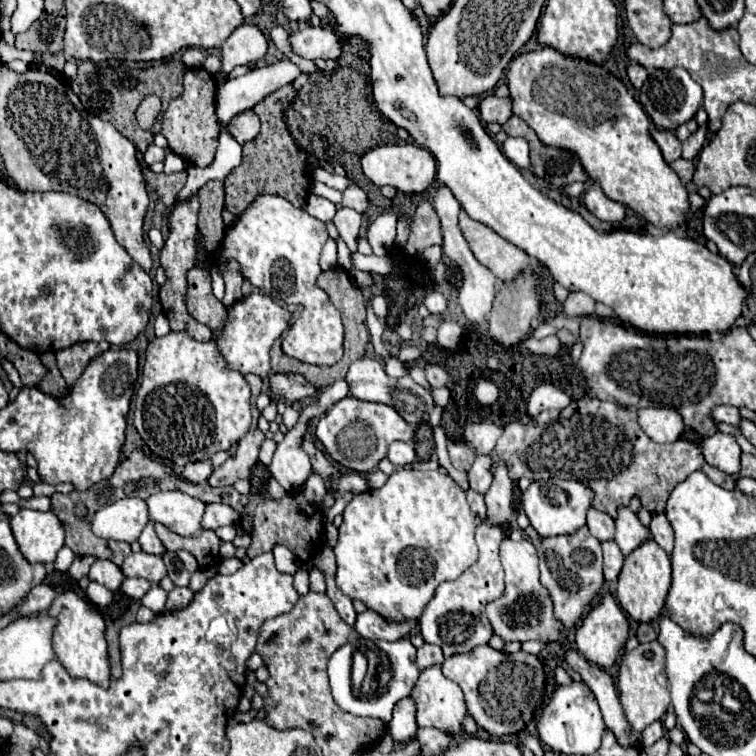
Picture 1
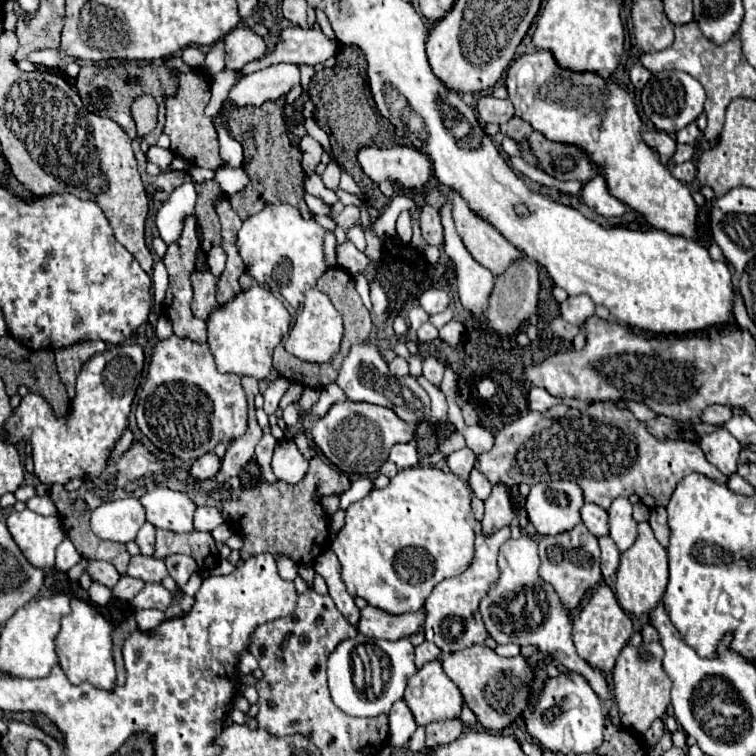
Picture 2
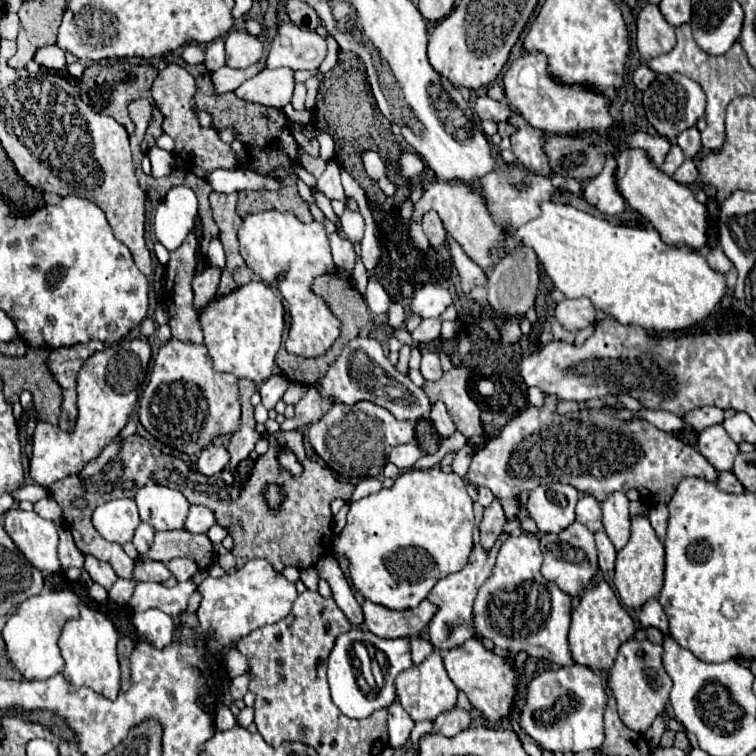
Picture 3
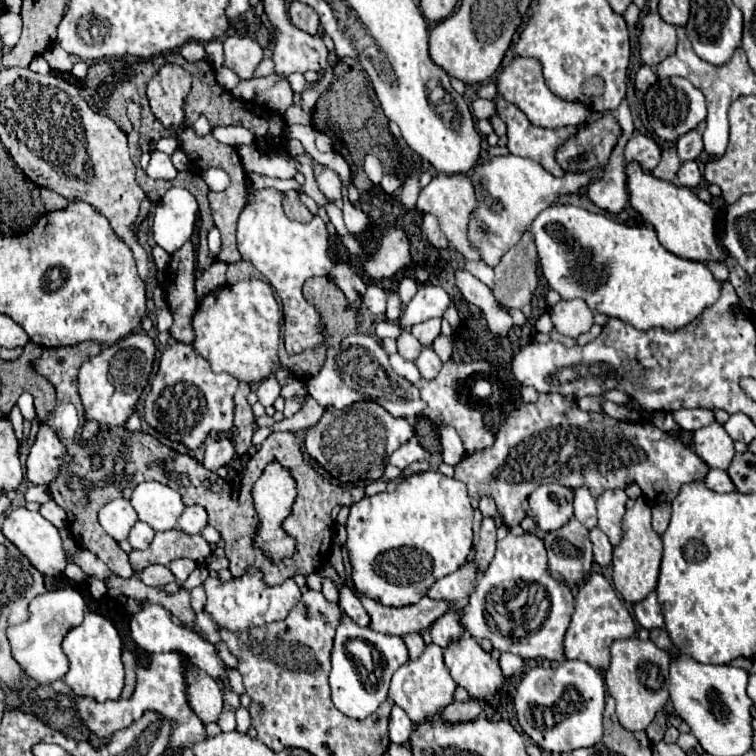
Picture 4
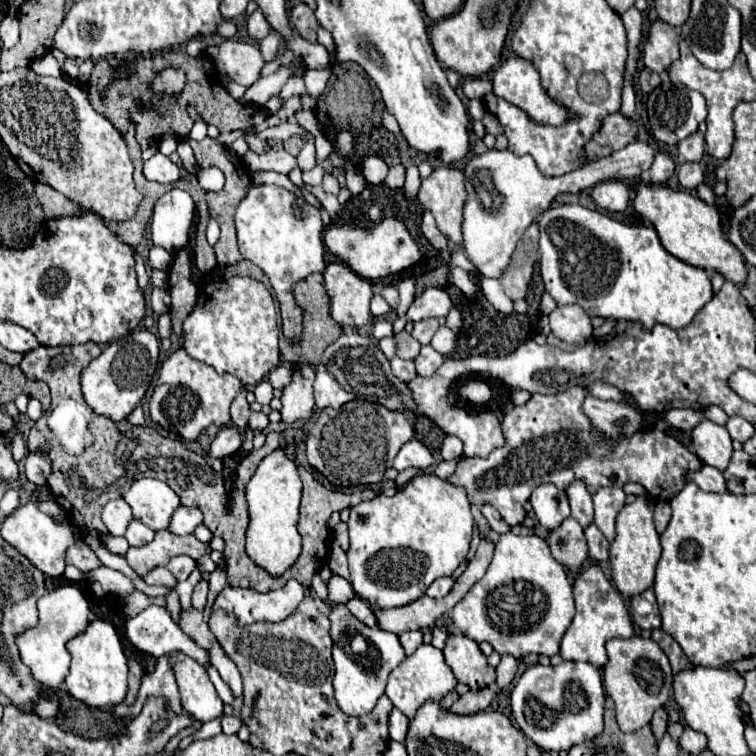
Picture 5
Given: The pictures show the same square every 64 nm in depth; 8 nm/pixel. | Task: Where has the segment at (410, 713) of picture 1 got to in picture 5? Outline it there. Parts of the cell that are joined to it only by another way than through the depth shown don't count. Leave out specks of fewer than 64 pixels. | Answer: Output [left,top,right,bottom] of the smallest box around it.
[388,708,408,742]

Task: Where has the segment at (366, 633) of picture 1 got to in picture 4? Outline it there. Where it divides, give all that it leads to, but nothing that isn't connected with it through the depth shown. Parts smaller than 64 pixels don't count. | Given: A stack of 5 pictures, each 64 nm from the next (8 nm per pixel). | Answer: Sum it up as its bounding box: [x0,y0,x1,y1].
[360,596,448,636]

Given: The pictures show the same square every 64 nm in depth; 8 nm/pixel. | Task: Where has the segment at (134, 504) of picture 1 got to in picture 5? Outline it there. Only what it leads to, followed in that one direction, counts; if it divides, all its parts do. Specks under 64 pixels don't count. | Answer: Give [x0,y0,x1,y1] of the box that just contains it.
[102,498,132,536]

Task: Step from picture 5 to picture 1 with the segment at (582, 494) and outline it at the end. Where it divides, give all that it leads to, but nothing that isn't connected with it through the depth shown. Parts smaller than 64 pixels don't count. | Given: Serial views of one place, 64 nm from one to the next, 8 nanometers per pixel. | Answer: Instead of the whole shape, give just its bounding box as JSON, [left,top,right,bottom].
[586,508,614,540]

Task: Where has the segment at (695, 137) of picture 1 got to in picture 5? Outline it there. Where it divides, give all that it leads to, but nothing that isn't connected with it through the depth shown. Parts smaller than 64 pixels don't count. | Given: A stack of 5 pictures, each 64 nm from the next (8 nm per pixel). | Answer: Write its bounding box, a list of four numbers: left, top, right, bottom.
[636,152,674,184]

